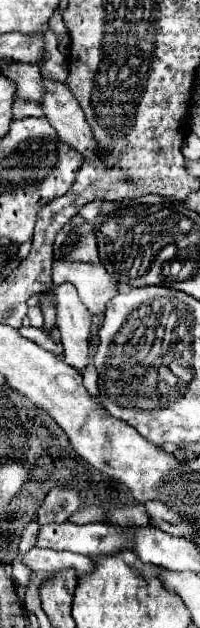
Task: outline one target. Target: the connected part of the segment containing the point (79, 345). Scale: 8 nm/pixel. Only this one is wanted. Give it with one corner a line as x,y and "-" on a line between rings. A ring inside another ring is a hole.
72,282
52,286
50,294
56,304
56,322
62,334
64,362
82,372
88,364
86,356
88,356
88,336
90,336
92,314
80,302

